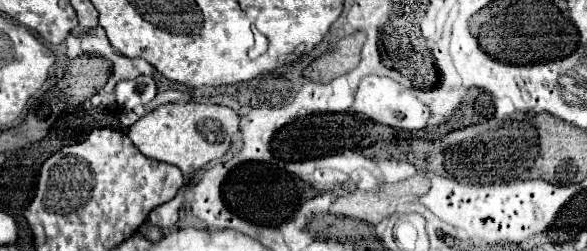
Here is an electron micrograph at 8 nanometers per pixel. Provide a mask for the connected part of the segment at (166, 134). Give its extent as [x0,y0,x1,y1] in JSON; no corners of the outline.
[129,103,239,175]

